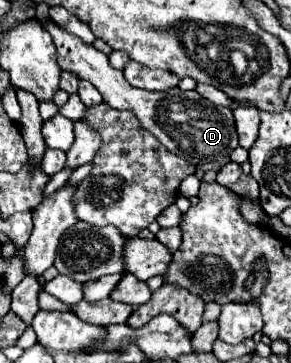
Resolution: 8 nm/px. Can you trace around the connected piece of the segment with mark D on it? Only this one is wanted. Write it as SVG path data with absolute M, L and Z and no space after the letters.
M49 21L43 27L53 37L57 57L71 63L71 65L61 65L61 69L79 75L79 79L91 81L103 95L105 103L111 105L113 109L131 111L139 119L139 127L151 133L169 153L175 153L185 161L191 161L191 165L201 165L201 163L213 163L213 161L219 161L221 157L227 157L239 145L231 109L219 109L217 105L211 105L207 99L199 97L197 91L181 91L179 87L167 89L167 93L151 93L151 91L135 89L125 79L123 71L111 67L105 53L97 51L93 45L85 45L79 37L61 31L53 21Z

